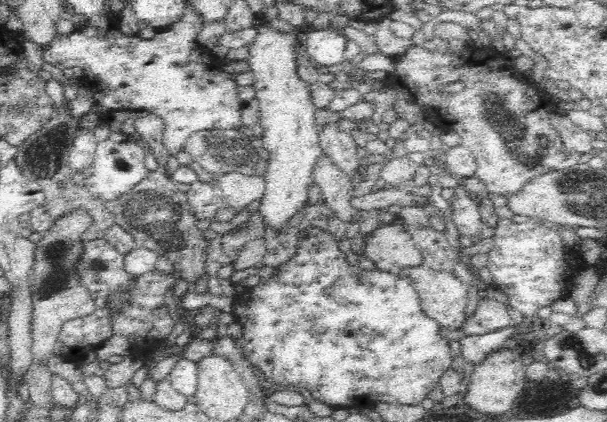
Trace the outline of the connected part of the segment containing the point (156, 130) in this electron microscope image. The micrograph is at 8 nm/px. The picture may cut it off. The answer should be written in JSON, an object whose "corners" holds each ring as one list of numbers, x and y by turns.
{"corners":[[143,113,137,114,134,124,138,134,149,145,150,153,155,156,160,170,164,169,168,162,168,155,164,153,164,145,162,145,164,121,155,114]]}

